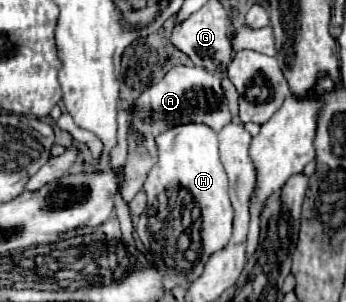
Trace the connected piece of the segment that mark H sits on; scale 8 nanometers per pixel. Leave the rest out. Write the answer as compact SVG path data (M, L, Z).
M187 123L171 127L169 131L157 135L159 159L155 167L149 171L143 191L147 195L145 211L137 223L137 235L141 243L149 249L153 263L157 269L165 269L175 283L181 285L181 275L185 281L193 281L203 273L207 259L223 249L231 237L231 221L233 221L233 207L227 193L227 175L219 161L217 149L217 133L203 123Z

